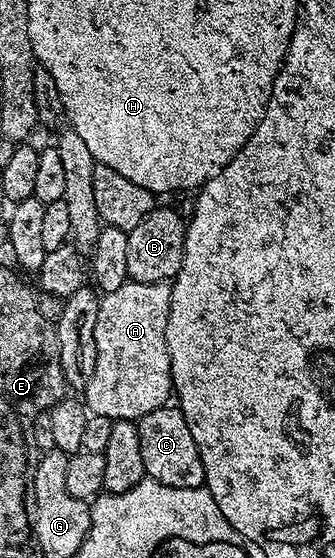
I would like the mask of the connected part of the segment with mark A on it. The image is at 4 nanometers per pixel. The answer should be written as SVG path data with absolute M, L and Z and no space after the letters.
M128 279L126 284L117 286L117 290L102 293L95 327L97 362L93 378L89 378L85 389L85 407L90 415L104 416L112 422L116 420L137 422L145 414L164 407L172 399L171 359L165 338L170 309L171 284L168 281L137 282Z

